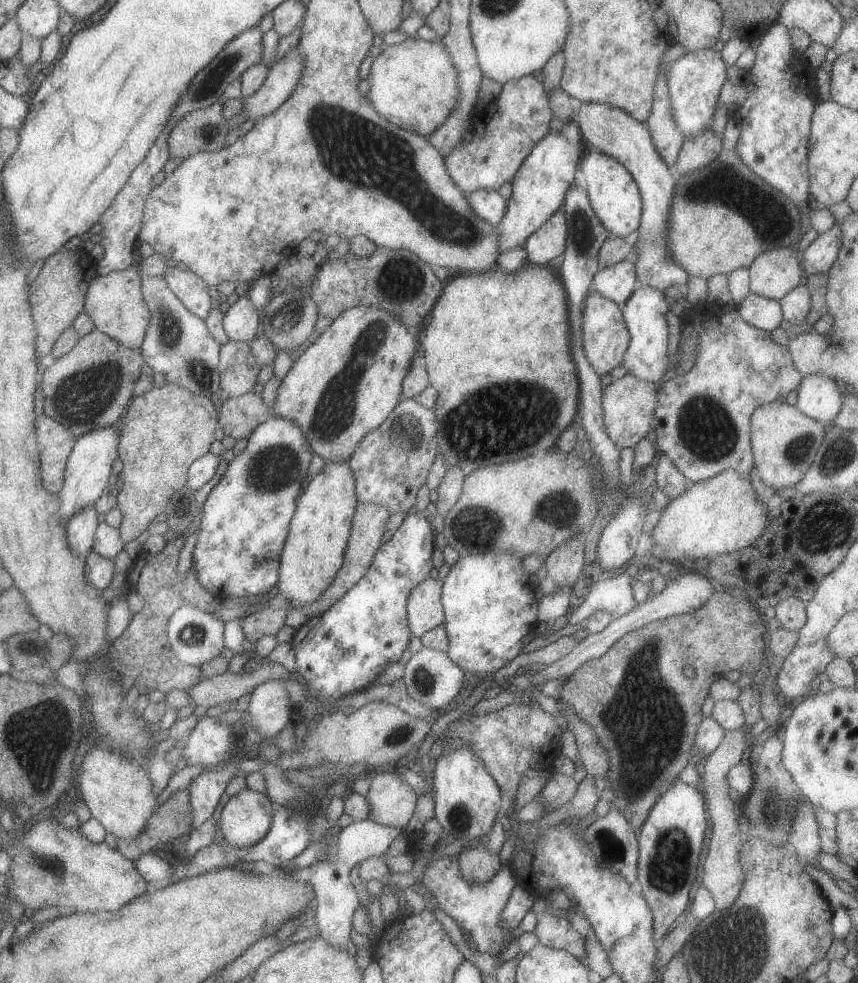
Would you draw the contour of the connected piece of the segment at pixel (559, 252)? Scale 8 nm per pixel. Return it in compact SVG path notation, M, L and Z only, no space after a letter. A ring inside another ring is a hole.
M559 209L527 239L524 247L527 261L532 265L547 266L551 260L563 257L567 235L565 212Z

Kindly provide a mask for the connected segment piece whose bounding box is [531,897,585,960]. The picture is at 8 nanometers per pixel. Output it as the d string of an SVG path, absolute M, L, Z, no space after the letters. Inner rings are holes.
M545 898L535 899L531 911L538 917L533 933L538 937L539 945L563 949L578 960L585 957L585 945L581 935L577 934L566 916L560 918L547 912Z

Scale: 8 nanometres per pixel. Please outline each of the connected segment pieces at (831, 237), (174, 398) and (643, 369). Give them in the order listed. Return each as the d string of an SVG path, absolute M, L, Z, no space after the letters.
M835 224L800 253L801 268L806 276L828 274L839 254L840 236L839 224Z
M168 382L164 386L155 386L147 394L134 396L118 423L119 458L124 465L119 476L120 490L117 496L117 506L123 515L118 530L125 544L138 539L156 516L166 511L171 497L187 486L187 473L192 462L209 453L219 422L216 401L212 397L195 396L183 387Z
M639 284L621 307L631 339L621 366L628 374L650 383L658 382L665 375L672 359L668 356L668 322L665 316L668 304L664 295L664 291Z

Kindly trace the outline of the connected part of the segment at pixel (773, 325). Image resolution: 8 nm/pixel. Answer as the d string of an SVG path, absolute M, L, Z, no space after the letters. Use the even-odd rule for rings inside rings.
M752 292L742 300L742 303L738 304L737 310L745 322L764 331L774 331L785 320L779 301Z

